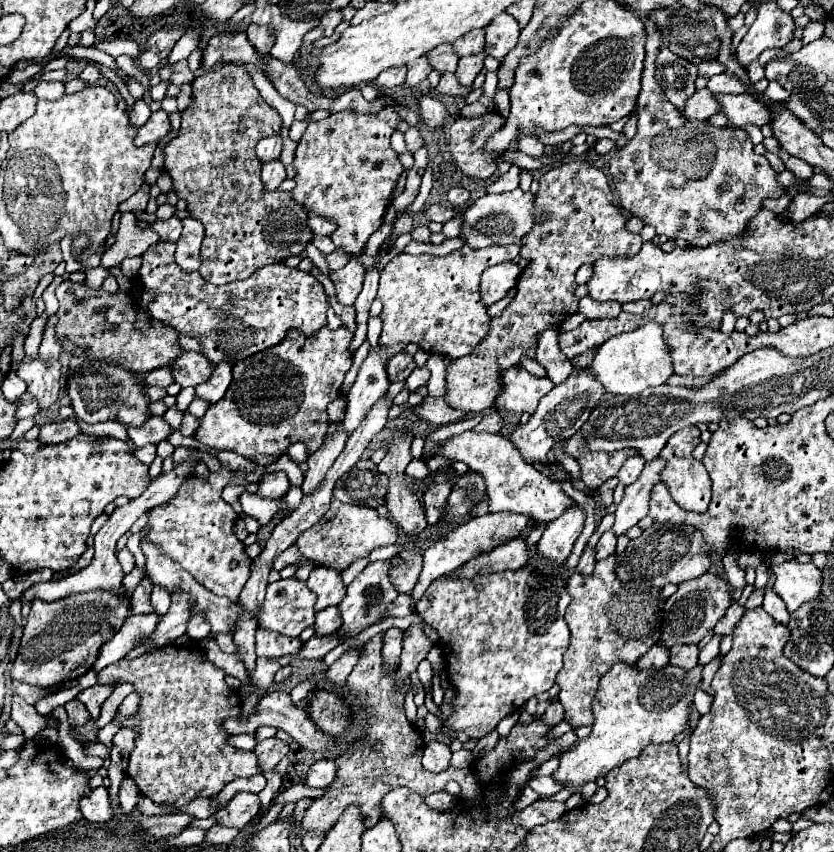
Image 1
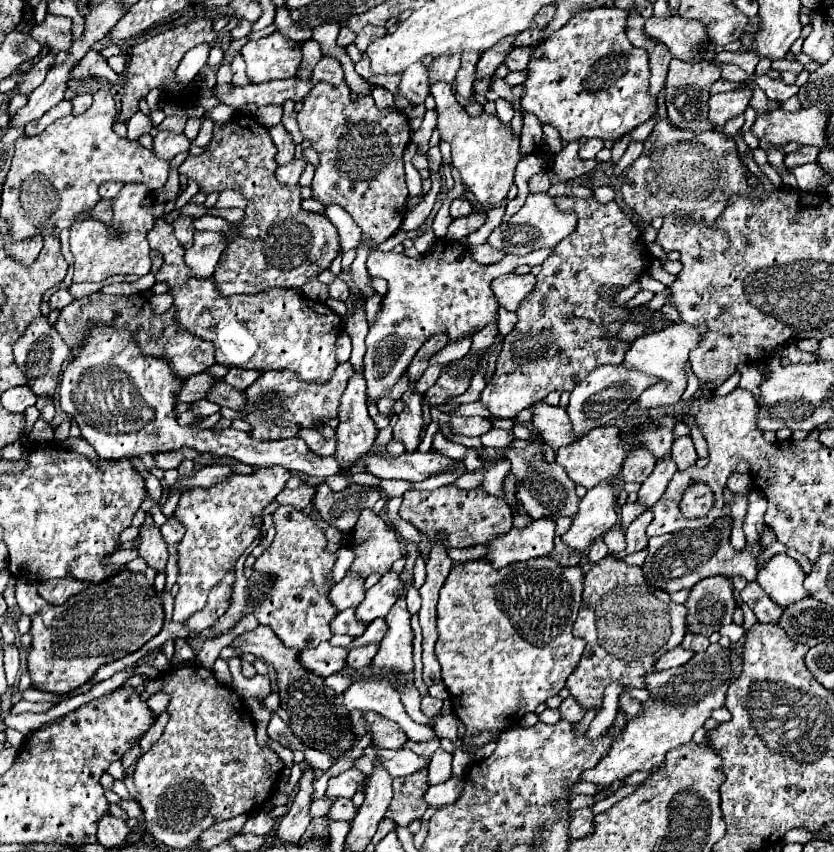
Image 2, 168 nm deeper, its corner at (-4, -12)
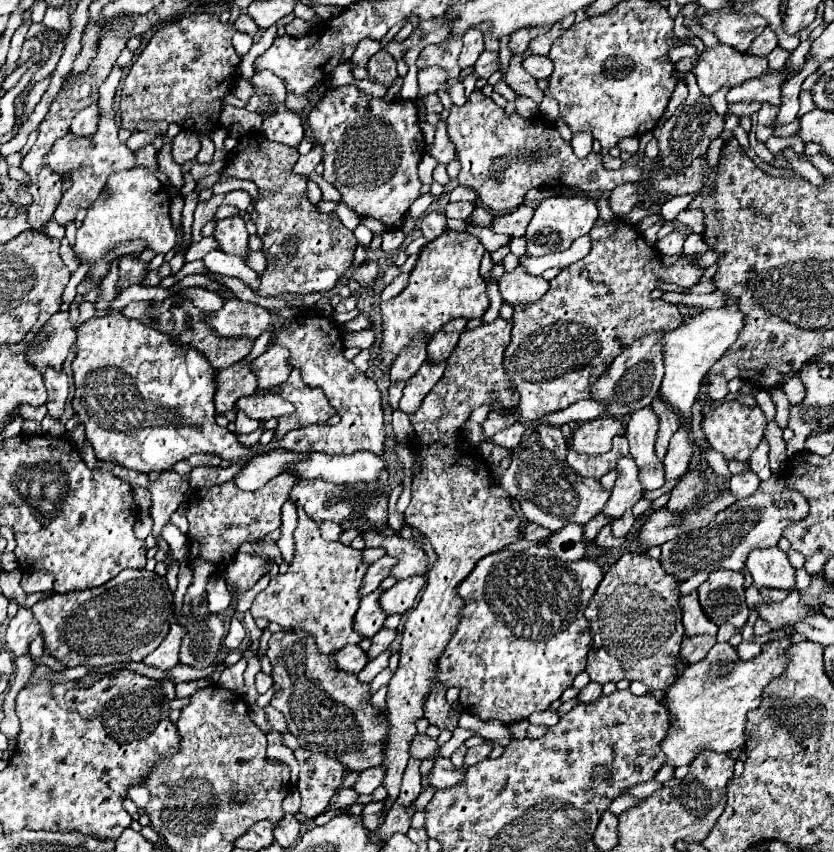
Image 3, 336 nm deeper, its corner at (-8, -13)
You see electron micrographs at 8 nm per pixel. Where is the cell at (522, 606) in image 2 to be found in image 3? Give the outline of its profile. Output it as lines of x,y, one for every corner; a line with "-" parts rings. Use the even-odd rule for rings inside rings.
538,544
522,552
500,550
478,560
466,580
456,586
458,596
464,600
460,624
438,660
440,682
446,688
460,688
460,708
480,720
500,720
506,726
526,720
532,712
548,710
586,668
592,632
584,610
602,576
604,572
594,560
562,562
550,554
544,556

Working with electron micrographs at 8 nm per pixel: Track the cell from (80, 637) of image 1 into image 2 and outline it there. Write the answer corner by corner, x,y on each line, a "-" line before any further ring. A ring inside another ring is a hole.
128,569
112,575
100,585
92,585
82,593
72,595
64,605
44,601
36,591
36,583
22,579
15,587
15,597
18,609
32,619
28,671
34,687
56,695
84,685
98,667
142,649
142,645
156,637
164,625
160,595
154,593
154,587
144,573
132,573

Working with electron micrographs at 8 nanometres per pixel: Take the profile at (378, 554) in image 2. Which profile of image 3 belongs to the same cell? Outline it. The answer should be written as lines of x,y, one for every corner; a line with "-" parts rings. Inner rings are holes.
372,526
364,530
362,538
370,548
384,548
388,556
396,558
396,566
390,570
390,576
396,580
404,580
416,574
426,572
426,554
422,548
414,546
406,538
398,534
384,534
380,528

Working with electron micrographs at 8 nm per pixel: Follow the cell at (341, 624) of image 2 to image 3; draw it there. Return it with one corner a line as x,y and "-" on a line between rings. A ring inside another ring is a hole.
382,590
372,592
368,596
364,596
360,600
360,608
354,616
354,630
362,636
362,638
372,638
384,624
384,612
380,612
378,606
378,596

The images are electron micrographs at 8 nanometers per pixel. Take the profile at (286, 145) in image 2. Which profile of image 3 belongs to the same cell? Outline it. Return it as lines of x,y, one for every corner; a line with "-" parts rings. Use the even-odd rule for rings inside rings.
256,72
252,76
252,84
256,86
256,94
250,98
252,110
264,114
264,122
260,128
264,136
268,136
268,140
272,142
298,148
304,138
302,118
284,108
284,82
272,72

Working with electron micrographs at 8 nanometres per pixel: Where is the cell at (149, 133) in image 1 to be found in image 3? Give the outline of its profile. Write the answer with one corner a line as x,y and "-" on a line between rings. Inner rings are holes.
180,130
172,140
172,158
178,164
184,164
186,160
194,160
198,150
200,150
200,142
198,136
194,136
194,132

